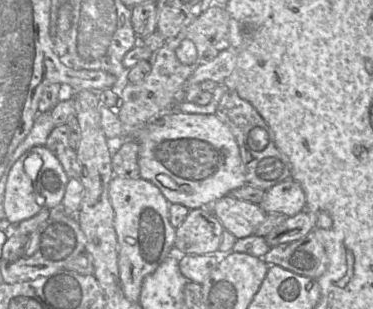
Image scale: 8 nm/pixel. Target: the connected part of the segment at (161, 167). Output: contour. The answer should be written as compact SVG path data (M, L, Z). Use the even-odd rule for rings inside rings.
M100 103L100 115L101 115L101 125L104 131L105 136L111 143L116 143L118 141L136 141L139 145L138 153L138 166L139 166L139 177L147 181L152 182L156 185L167 201L171 204L177 203L182 204L187 207L189 210L200 208L200 207L210 207L215 201L219 200L223 196L227 195L231 191L243 187L246 185L246 176L244 165L241 160L240 150L238 144L233 136L229 127L218 119L215 114L189 114L180 112L177 109L172 109L163 114L160 114L158 117L144 123L143 125L137 126L126 126L118 118L117 112L114 109L111 109Z

